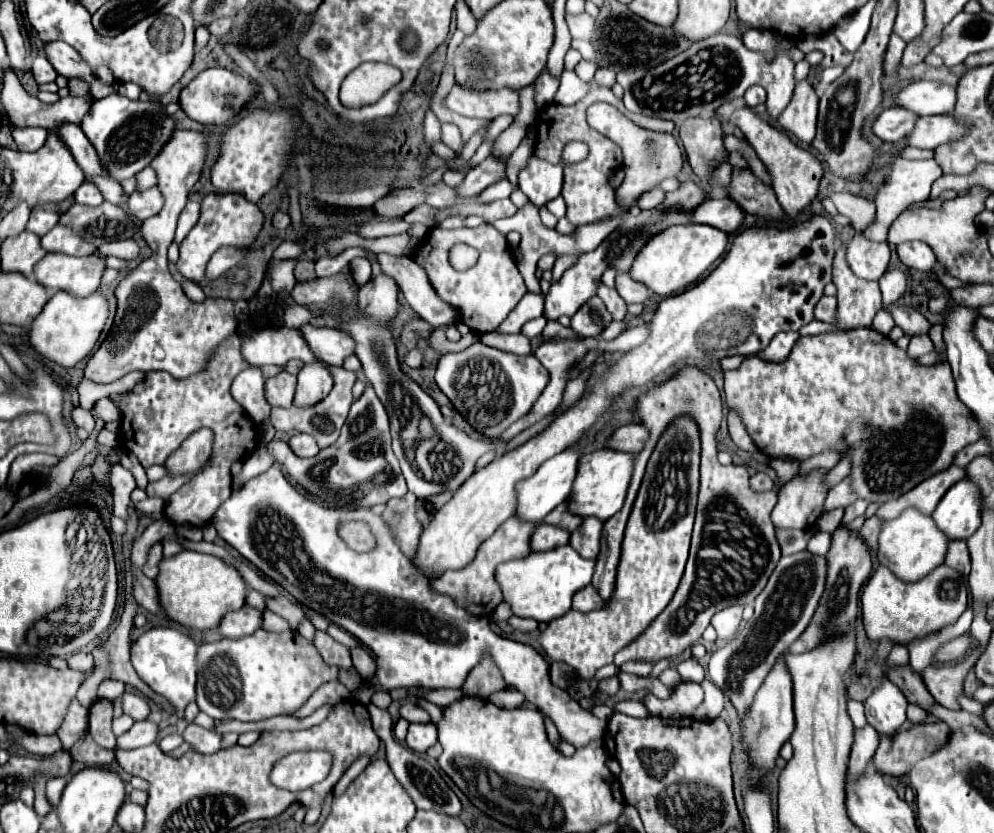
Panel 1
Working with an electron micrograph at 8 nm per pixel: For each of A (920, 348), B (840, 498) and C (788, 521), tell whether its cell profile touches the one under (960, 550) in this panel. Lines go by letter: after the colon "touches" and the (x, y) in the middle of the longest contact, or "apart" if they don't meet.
A: apart
B: apart
C: apart

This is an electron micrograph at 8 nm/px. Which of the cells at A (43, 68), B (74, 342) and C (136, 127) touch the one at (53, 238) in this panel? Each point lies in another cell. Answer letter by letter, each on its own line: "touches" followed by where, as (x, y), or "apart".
A: apart
B: apart
C: apart

